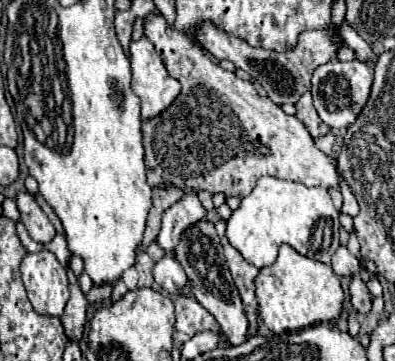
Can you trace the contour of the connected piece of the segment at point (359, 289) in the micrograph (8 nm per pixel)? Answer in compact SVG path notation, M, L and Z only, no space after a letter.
M355 276L349 284L349 294L351 294L351 304L359 314L367 314L371 310L371 294L365 286L365 282Z

